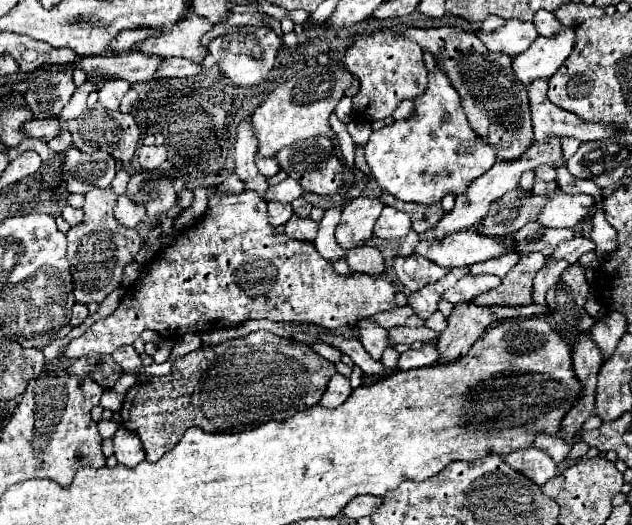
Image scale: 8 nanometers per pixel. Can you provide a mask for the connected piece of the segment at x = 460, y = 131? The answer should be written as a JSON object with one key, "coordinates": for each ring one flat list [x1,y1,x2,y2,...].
{"coordinates":[[437,68,429,74,429,86,421,98,415,100,415,112,407,120,397,120,393,126,385,126,379,132,373,132,367,146,365,146,365,160,371,168,375,182,395,198,403,202,417,202,417,204,435,204,447,192,461,194,469,182,481,174,485,174,495,164,495,150,493,146,481,142,473,132,461,108,459,94,449,84,445,74]]}

